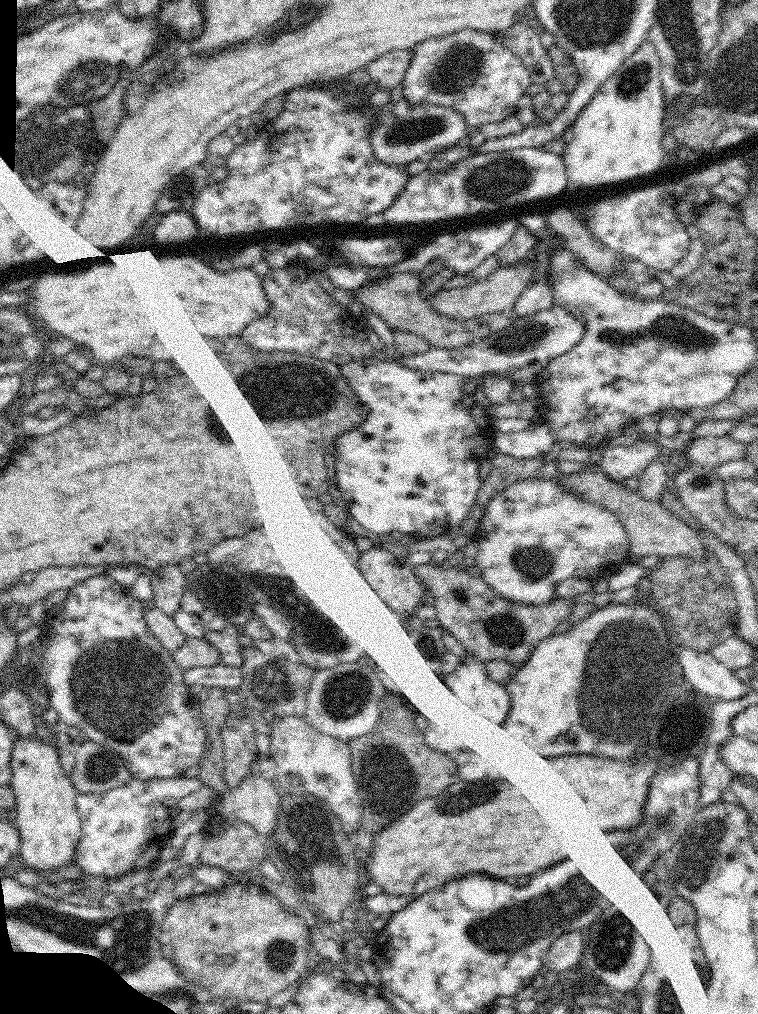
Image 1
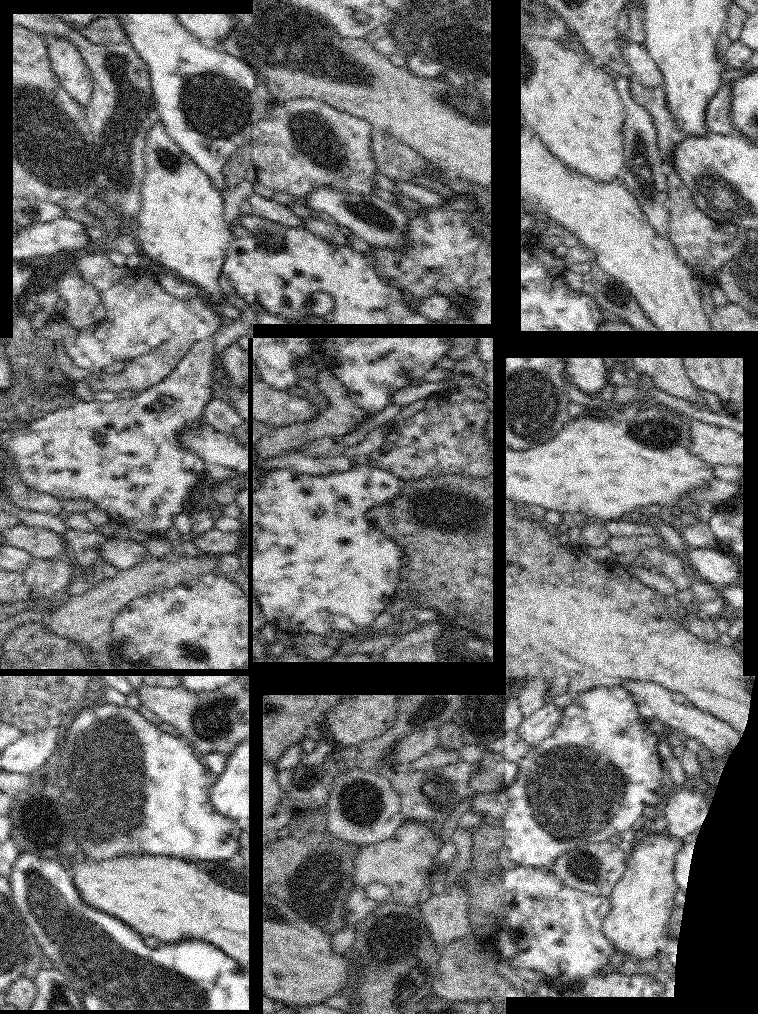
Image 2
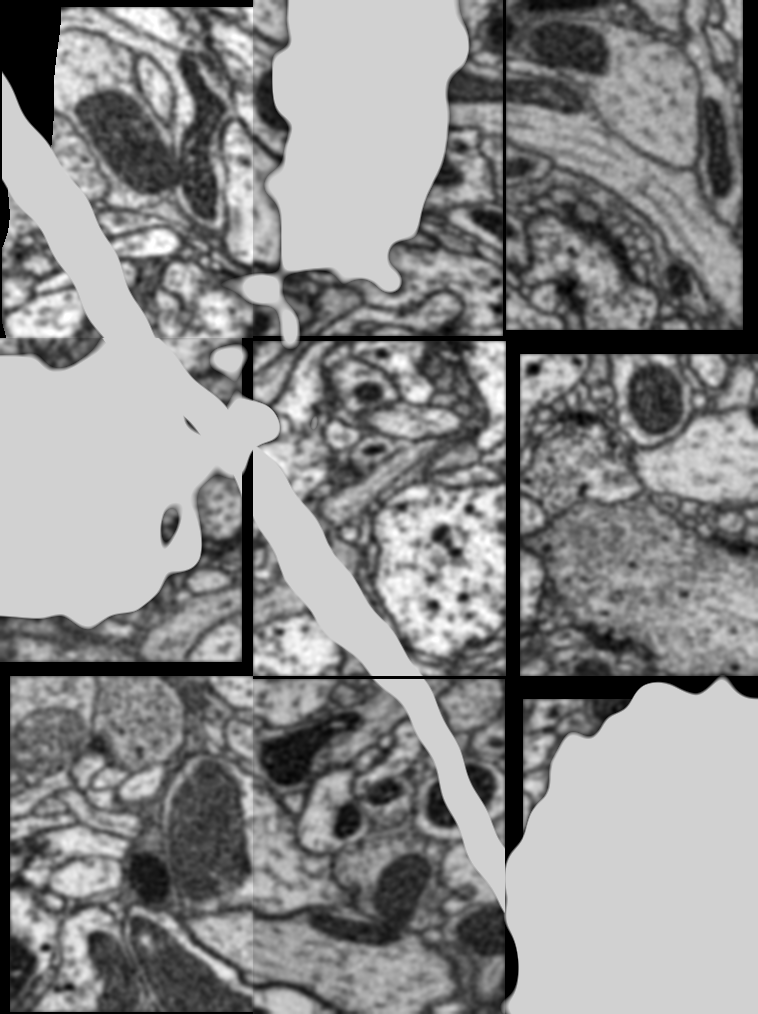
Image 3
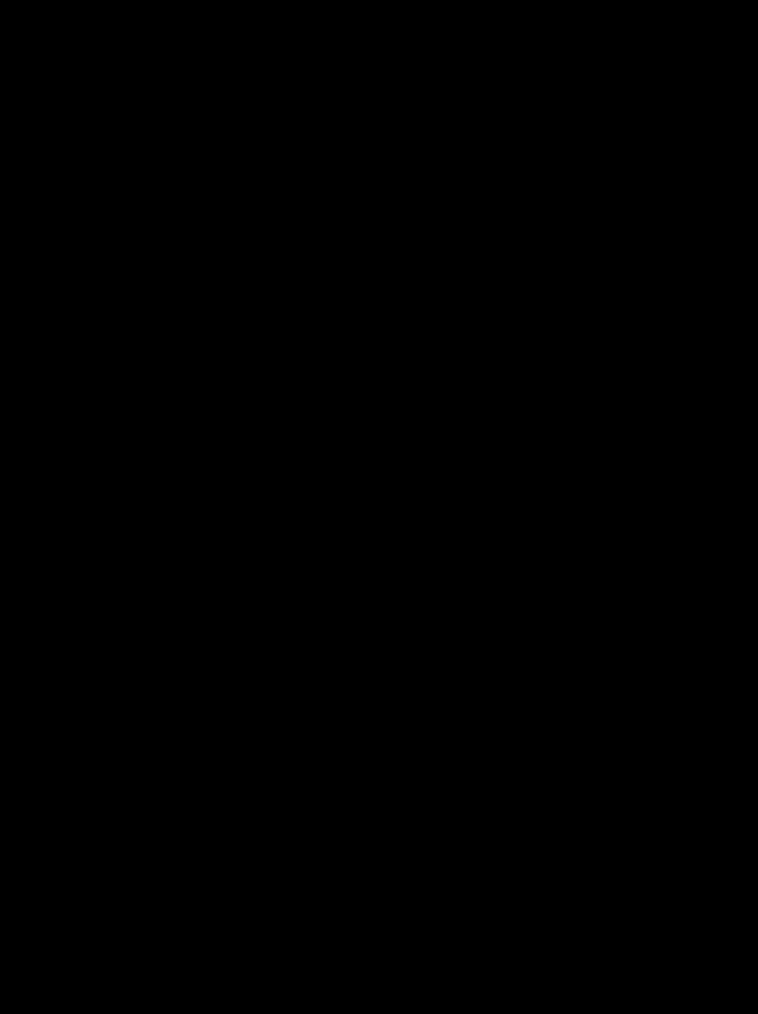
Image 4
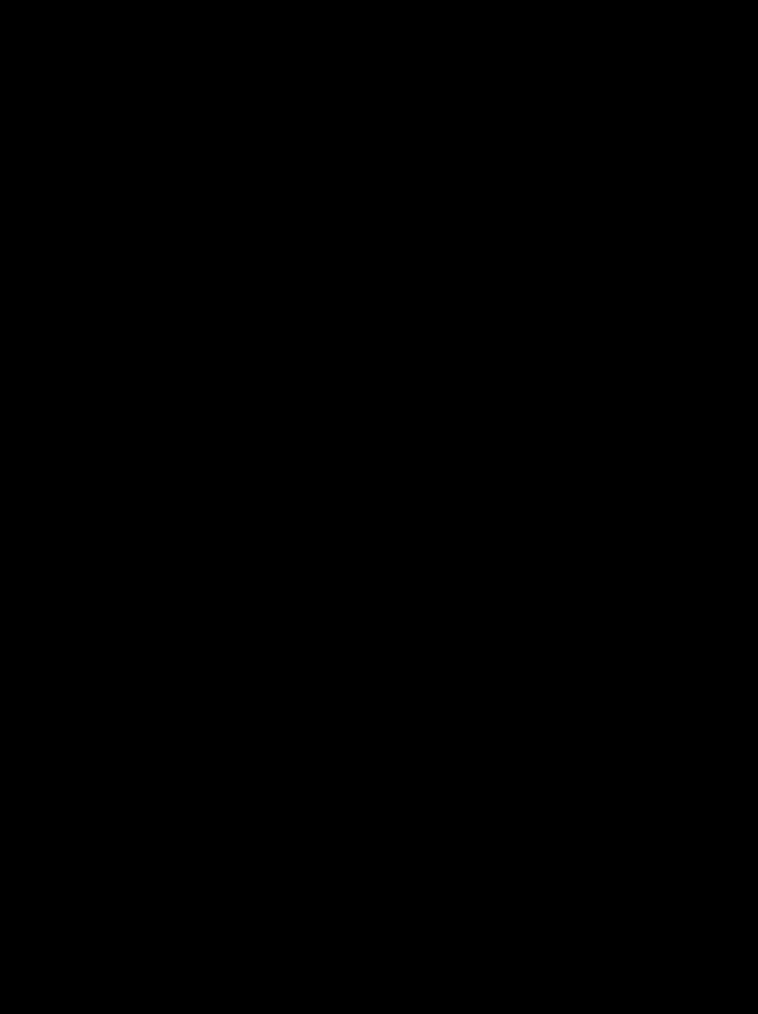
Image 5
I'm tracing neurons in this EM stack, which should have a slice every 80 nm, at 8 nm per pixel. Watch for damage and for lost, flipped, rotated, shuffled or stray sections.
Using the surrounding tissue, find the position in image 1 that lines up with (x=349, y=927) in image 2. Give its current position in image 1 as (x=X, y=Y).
(x=349, y=815)

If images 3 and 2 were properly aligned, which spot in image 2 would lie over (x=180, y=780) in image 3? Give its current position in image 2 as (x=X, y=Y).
(x=85, y=738)

